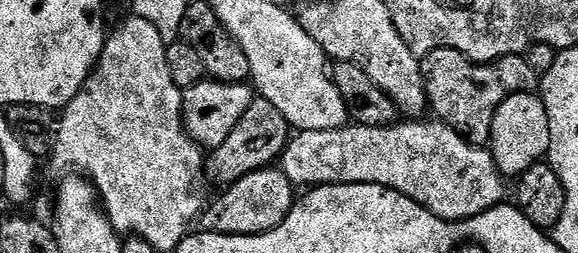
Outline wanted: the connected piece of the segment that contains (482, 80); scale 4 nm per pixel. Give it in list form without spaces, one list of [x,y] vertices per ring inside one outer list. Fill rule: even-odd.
[[[443,48],[423,57],[424,89],[428,95],[429,109],[441,124],[450,125],[462,138],[472,144],[487,145],[492,138],[494,114],[508,96],[519,92],[535,93],[540,87],[541,76],[523,55],[507,56],[491,64],[475,64],[458,50]]]

